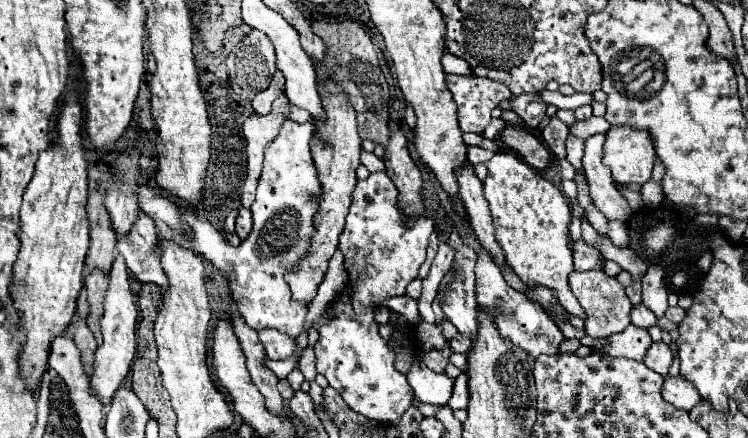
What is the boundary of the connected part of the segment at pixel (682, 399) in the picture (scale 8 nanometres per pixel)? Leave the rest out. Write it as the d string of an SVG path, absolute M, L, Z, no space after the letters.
M681 376L665 378L661 386L661 394L669 404L673 404L679 410L691 410L695 404L701 402L697 388L693 388L693 384L689 384L689 380Z

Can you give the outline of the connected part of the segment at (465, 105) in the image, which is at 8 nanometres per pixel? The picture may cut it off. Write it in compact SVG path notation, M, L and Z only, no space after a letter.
M447 76L447 86L457 104L457 116L459 116L461 130L475 132L475 134L483 134L485 126L491 122L491 110L499 106L499 102L515 96L507 86L499 82L491 82L487 78L477 78L477 76Z

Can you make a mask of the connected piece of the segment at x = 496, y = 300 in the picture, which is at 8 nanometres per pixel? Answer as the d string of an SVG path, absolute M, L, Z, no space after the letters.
M485 248L479 250L475 274L477 274L477 284L475 284L477 304L481 304L487 312L491 312L495 316L495 324L497 324L501 336L509 338L515 346L521 346L533 358L537 358L541 354L557 354L559 352L563 334L559 332L555 322L543 312L543 308L537 302L531 302L525 294L513 290L503 280L501 270L497 268L497 264L493 262L493 258L489 256L489 252Z

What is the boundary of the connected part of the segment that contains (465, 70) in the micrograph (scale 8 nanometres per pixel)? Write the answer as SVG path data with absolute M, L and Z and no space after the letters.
M449 52L443 56L443 70L447 74L471 74L469 64L463 58L457 58L457 56L449 54Z

